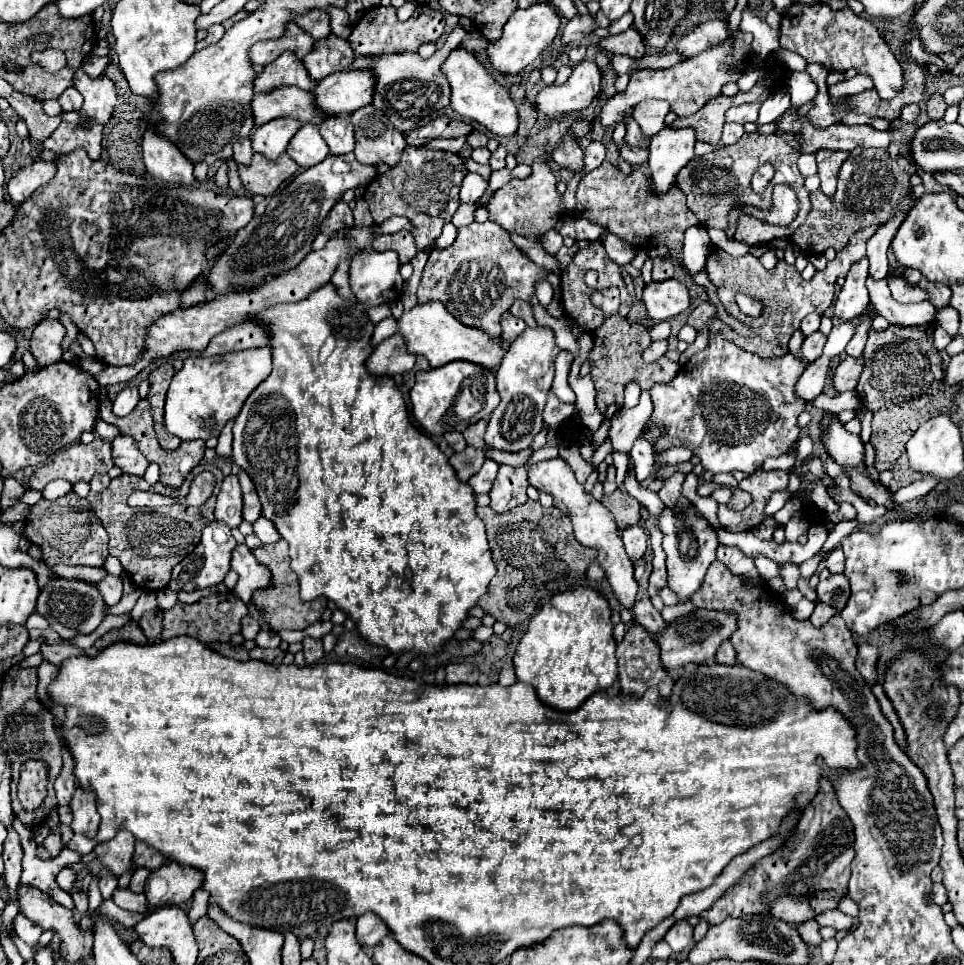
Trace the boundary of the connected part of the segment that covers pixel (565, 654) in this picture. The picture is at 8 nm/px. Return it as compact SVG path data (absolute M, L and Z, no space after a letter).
M592 588L554 594L532 616L514 652L514 670L518 682L530 684L538 698L558 712L574 712L594 692L610 690L618 678L618 660L606 598Z

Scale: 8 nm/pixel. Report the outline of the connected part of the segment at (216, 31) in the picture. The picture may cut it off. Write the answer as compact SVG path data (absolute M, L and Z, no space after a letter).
M214 24L214 26L210 26L210 28L208 28L208 36L196 44L196 49L199 51L207 45L212 44L212 42L218 42L218 40L224 36L224 32L226 32L226 30L224 30L222 24Z

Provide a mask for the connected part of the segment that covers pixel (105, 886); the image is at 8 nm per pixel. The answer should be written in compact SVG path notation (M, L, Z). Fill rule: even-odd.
M102 876L98 880L98 888L102 892L102 898L110 898L112 892L116 890L116 886L118 886L118 878L116 876Z

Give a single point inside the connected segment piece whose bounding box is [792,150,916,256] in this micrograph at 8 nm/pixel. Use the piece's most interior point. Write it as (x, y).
(868, 184)

